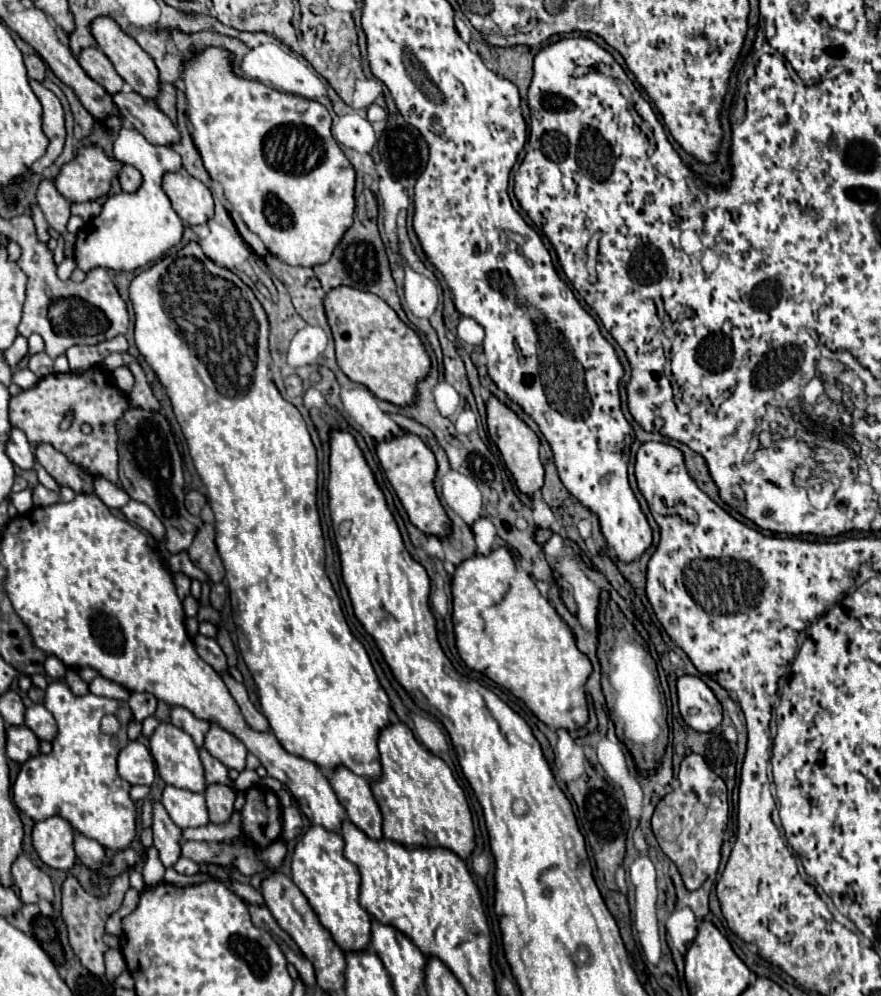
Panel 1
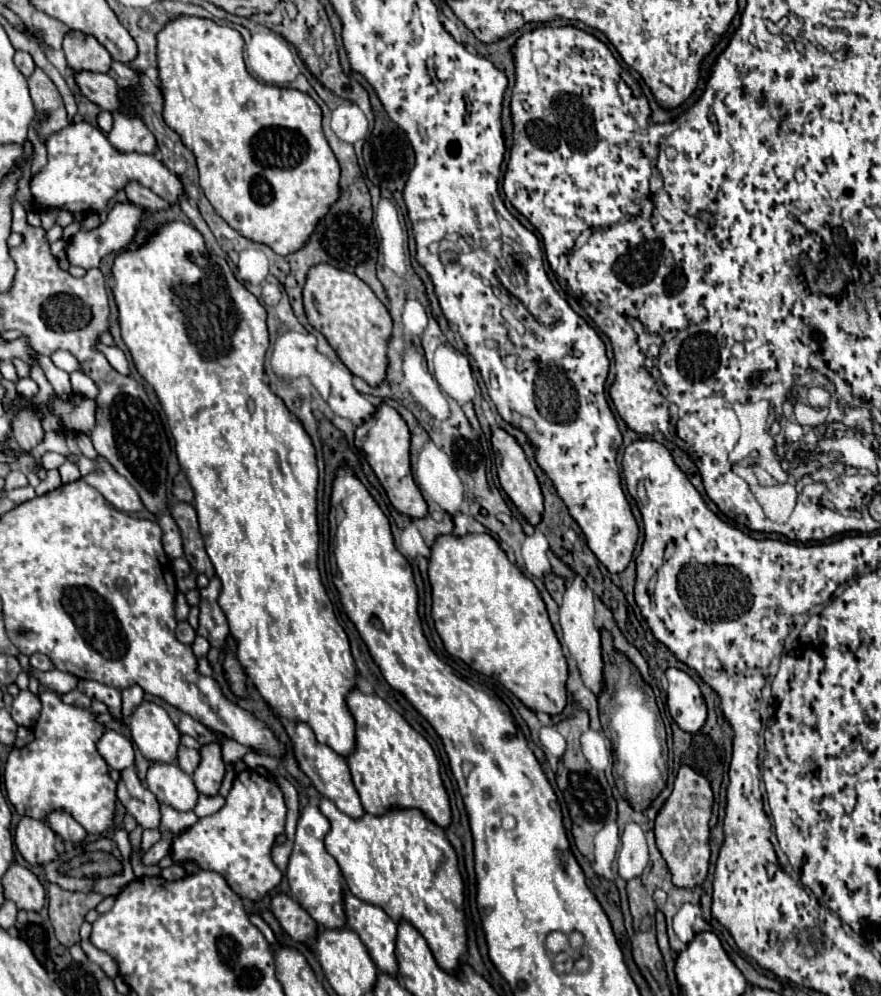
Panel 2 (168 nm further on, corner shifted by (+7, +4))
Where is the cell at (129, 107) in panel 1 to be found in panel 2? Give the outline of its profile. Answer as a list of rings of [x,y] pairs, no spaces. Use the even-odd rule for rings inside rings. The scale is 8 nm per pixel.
[[[81,70],[75,74],[75,82],[83,96],[87,96],[93,104],[97,104],[103,110],[117,110],[121,106],[121,100],[117,96],[119,86],[109,74],[97,74]]]

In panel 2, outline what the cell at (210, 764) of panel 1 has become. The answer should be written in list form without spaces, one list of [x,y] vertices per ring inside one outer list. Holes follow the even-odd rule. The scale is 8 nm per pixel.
[[[179,746],[179,752],[177,752],[177,764],[183,772],[187,774],[193,774],[197,764],[199,764],[199,752],[193,750],[193,748],[185,748],[185,746]]]

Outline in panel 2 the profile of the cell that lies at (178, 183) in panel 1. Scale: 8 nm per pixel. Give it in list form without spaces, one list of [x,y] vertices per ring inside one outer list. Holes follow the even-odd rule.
[[[87,122],[69,124],[61,132],[55,132],[45,140],[47,164],[31,178],[33,210],[67,210],[77,220],[91,212],[103,212],[107,202],[115,198],[129,182],[139,182],[141,186],[153,190],[157,196],[175,206],[183,198],[183,186],[175,174],[171,174],[161,160],[151,154],[137,152],[117,152],[107,136]]]

